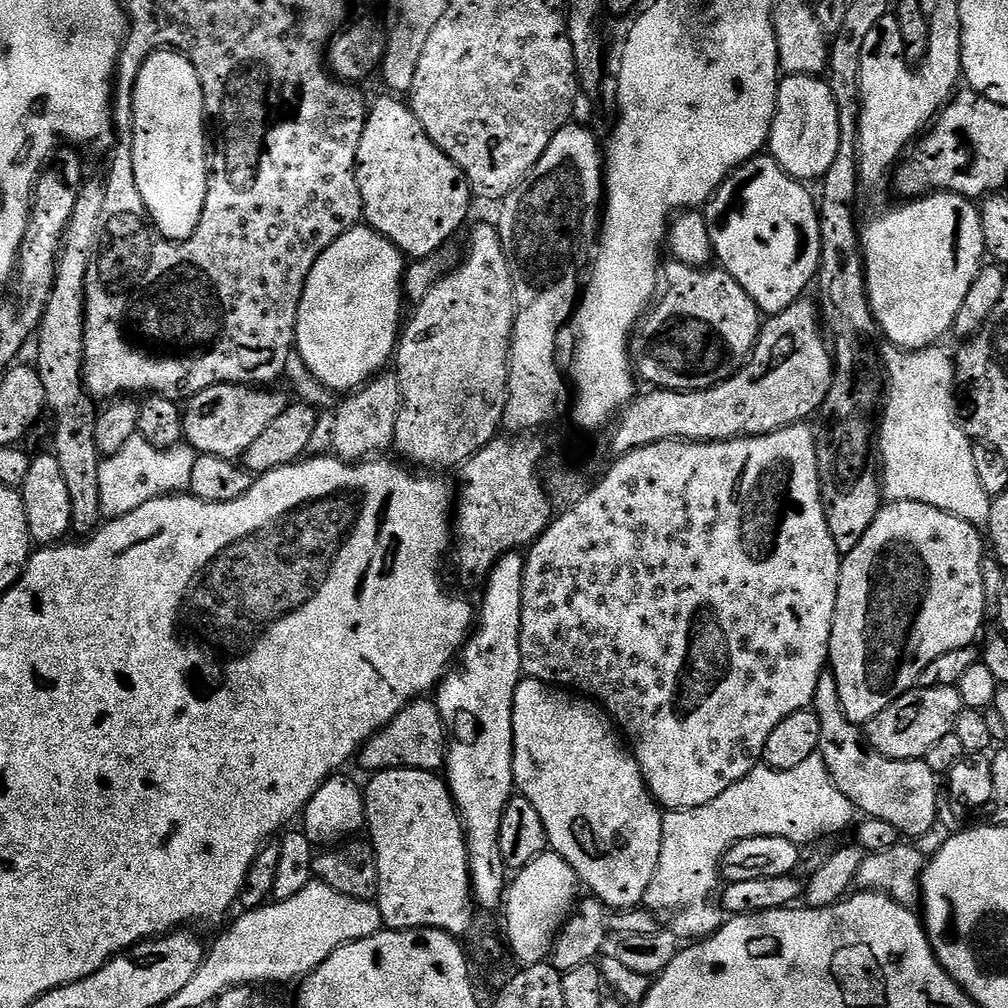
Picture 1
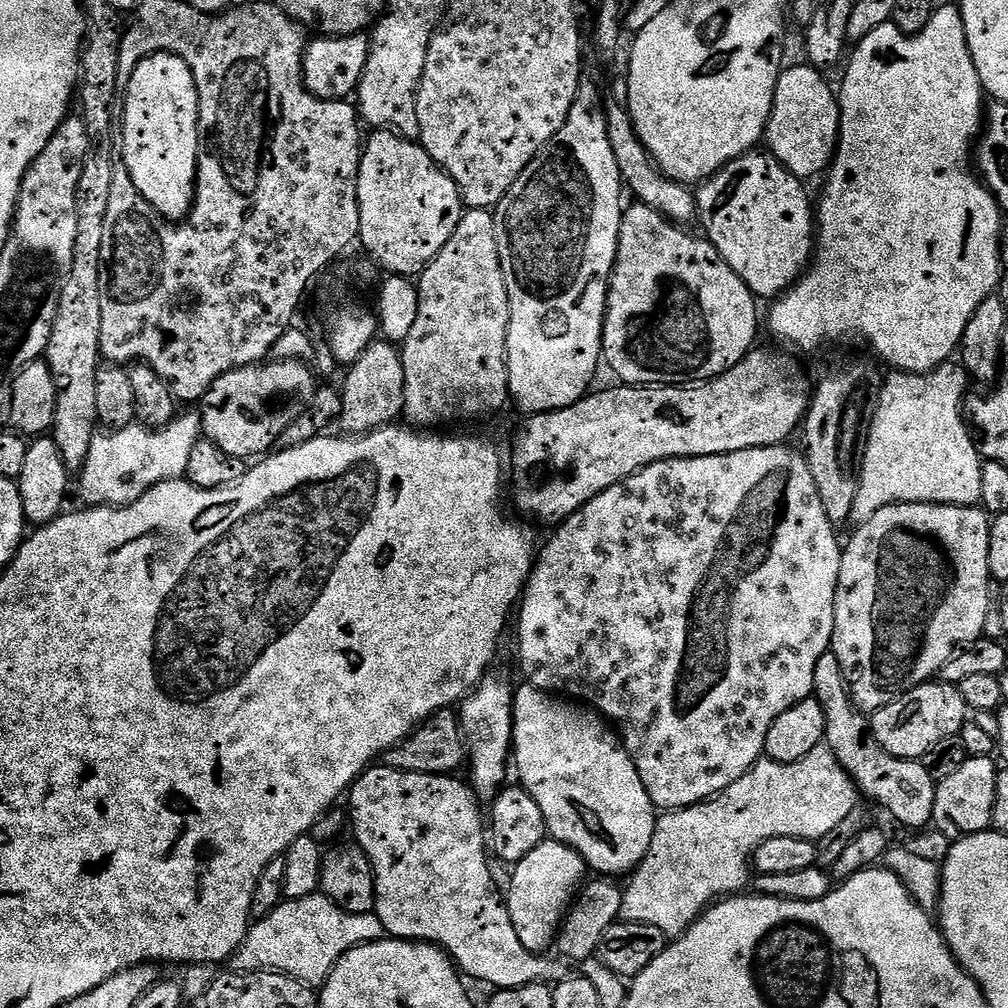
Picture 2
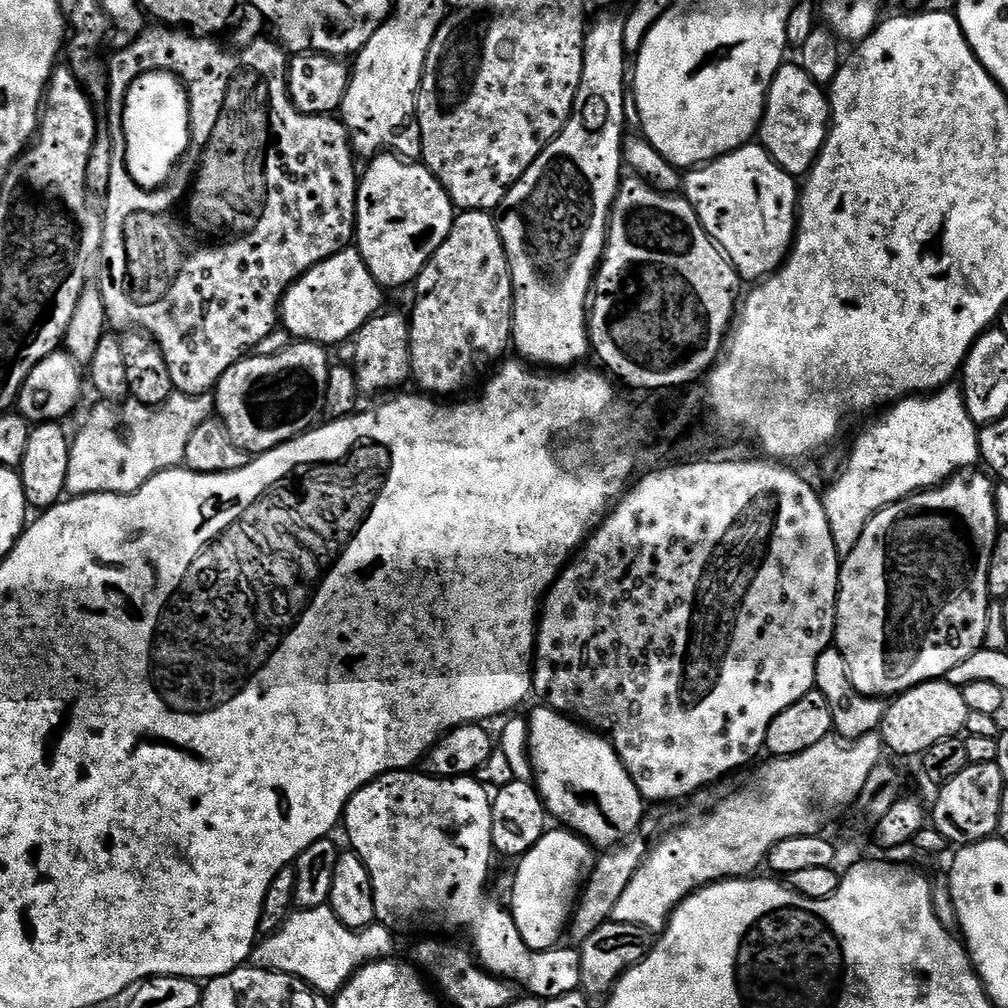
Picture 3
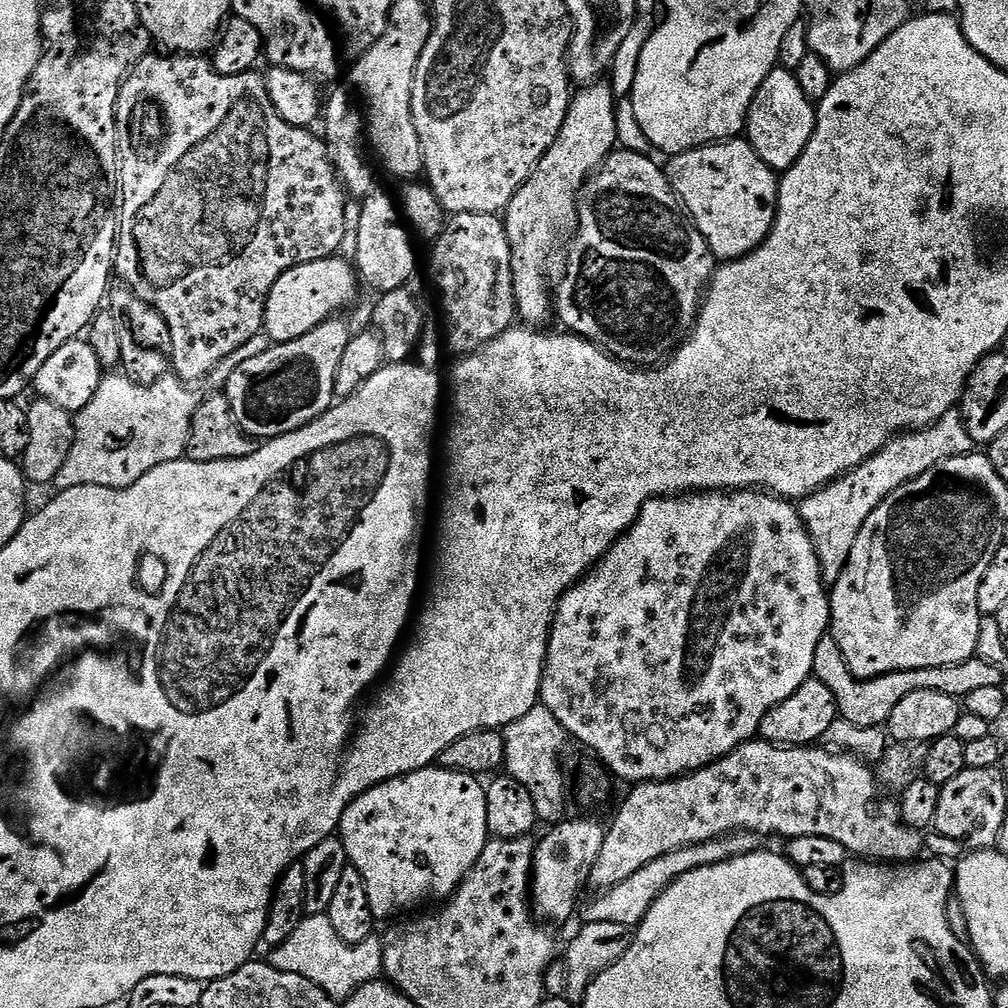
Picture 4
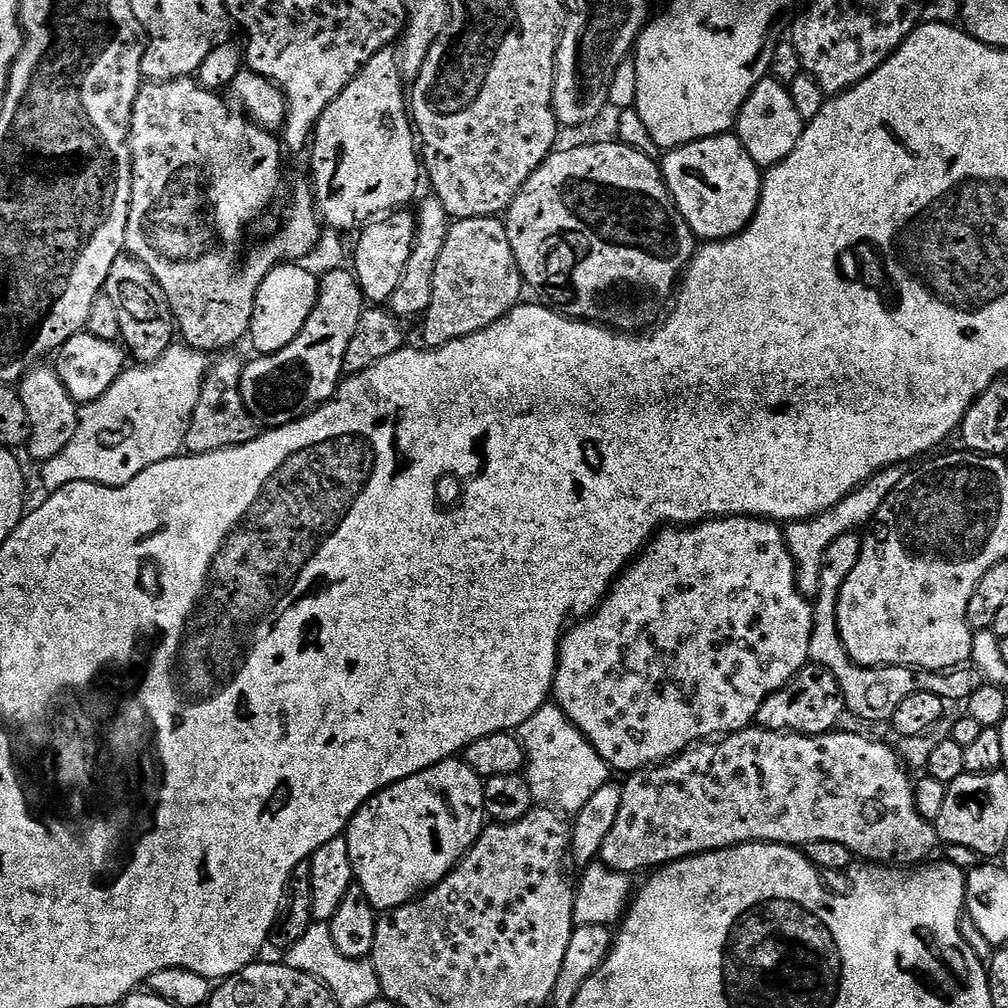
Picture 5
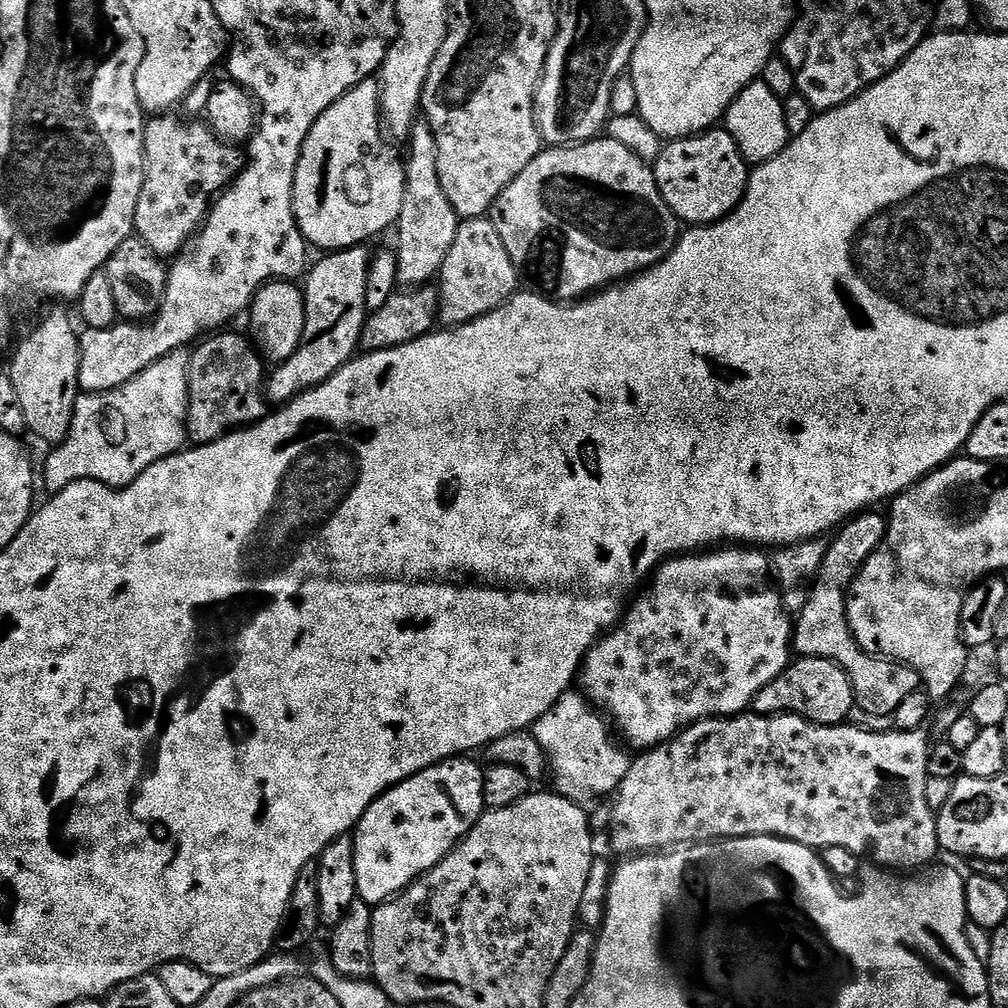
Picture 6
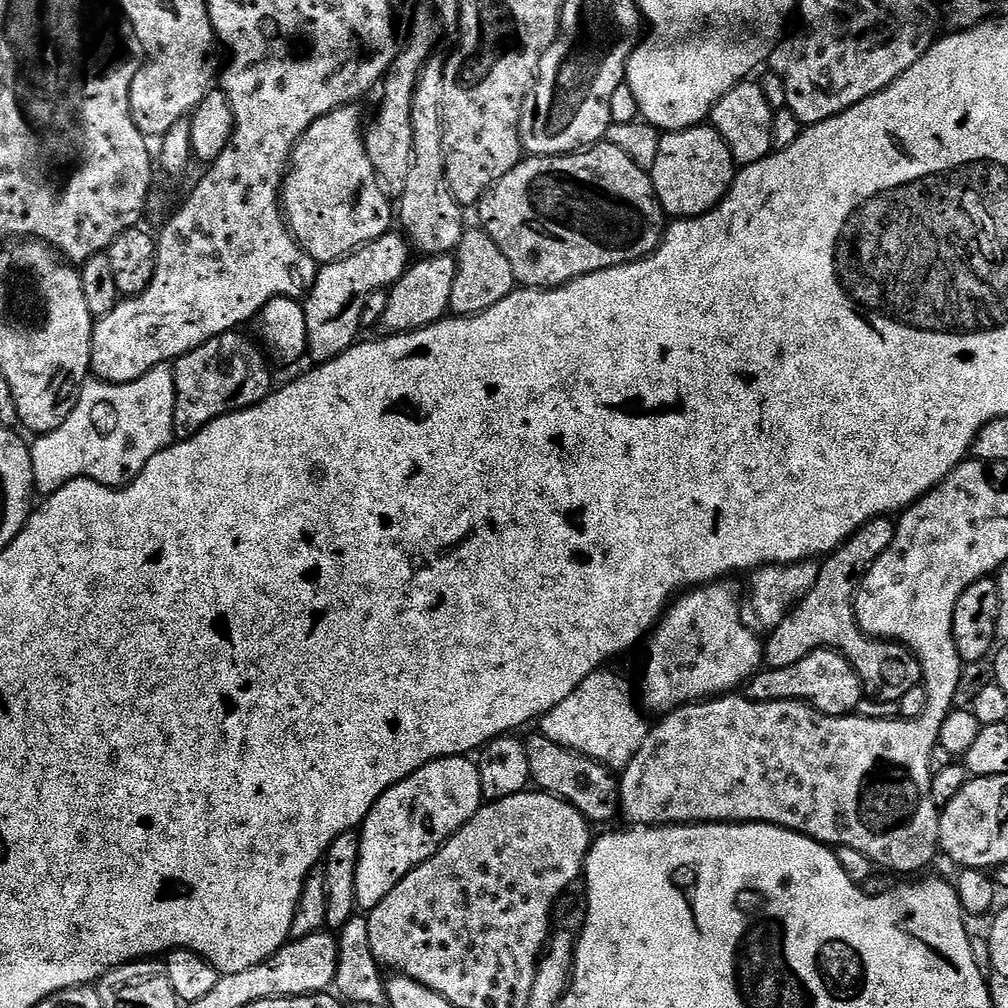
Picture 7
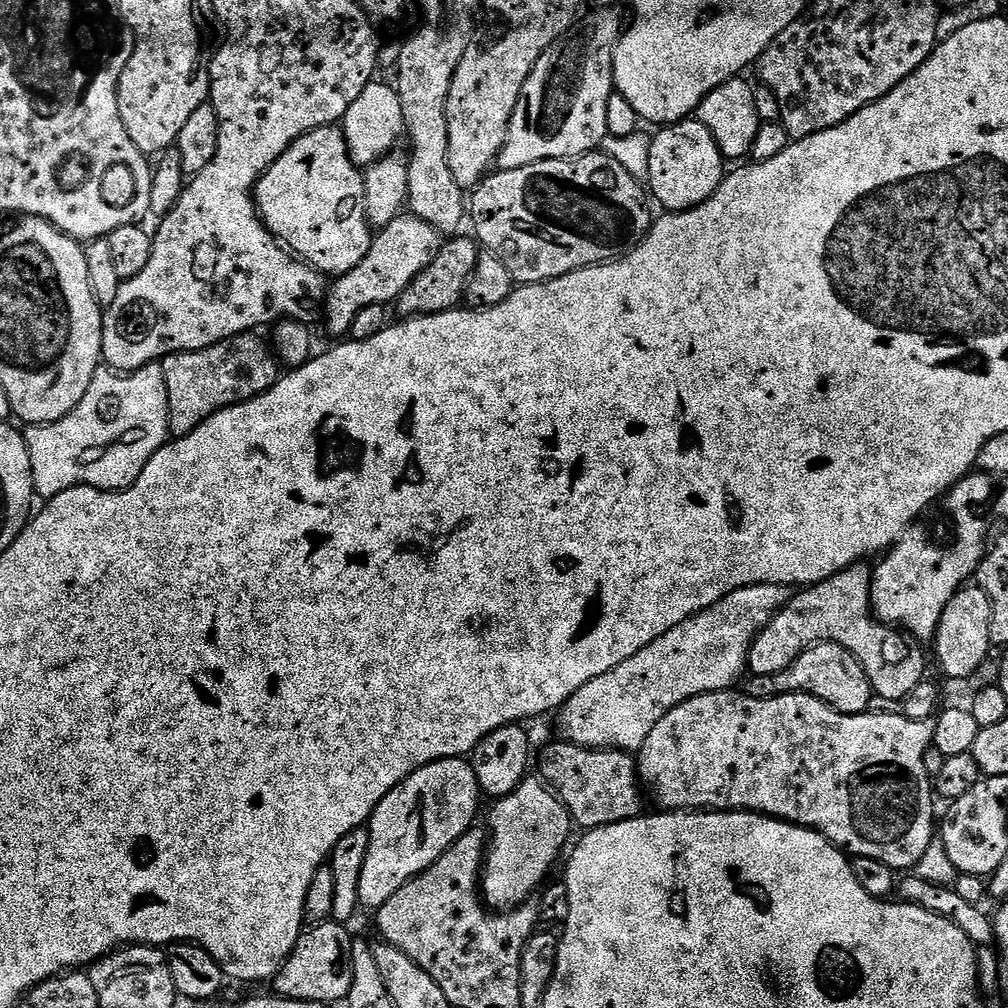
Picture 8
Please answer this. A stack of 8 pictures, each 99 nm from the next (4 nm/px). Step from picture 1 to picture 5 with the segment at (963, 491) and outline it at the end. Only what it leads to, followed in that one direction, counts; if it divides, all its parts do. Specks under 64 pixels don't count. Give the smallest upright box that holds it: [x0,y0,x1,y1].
[784,466,905,598]

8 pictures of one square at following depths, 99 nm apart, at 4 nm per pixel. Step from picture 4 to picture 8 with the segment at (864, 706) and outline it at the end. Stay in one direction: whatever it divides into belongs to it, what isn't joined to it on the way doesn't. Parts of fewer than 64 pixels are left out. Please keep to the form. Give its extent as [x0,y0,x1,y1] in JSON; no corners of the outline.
[748,562,925,702]

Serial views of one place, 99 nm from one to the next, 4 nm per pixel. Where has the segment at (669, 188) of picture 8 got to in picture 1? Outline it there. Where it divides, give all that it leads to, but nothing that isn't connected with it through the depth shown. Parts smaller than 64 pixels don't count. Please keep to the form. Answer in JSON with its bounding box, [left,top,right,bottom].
[703,154,820,317]

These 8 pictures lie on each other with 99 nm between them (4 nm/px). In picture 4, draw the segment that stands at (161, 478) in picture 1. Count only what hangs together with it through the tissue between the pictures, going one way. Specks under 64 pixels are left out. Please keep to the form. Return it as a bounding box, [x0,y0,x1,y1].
[55,374,202,490]

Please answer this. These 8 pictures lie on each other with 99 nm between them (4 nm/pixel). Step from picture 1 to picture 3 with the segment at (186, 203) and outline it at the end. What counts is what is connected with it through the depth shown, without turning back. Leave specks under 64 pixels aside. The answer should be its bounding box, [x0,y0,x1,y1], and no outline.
[124,70,190,191]

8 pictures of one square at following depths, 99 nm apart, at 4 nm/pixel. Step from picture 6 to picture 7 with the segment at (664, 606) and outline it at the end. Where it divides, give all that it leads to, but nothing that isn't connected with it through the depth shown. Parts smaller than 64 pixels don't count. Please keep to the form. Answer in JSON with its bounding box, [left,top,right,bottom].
[638,578,765,714]

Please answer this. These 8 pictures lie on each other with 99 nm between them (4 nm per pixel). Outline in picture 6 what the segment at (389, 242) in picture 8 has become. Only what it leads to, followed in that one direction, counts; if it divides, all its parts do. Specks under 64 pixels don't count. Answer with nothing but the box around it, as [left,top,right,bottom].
[266,246,370,406]

